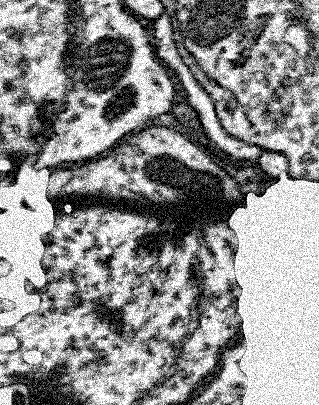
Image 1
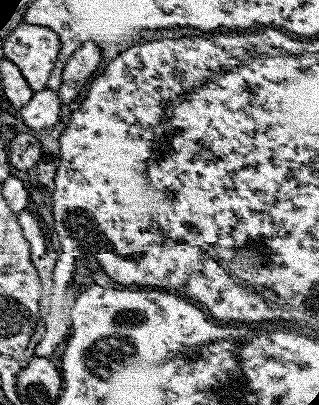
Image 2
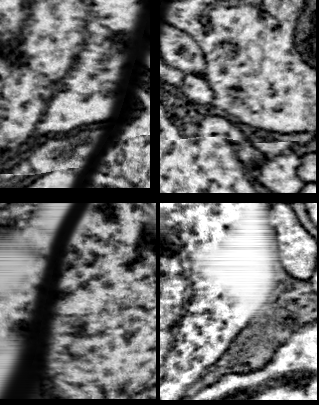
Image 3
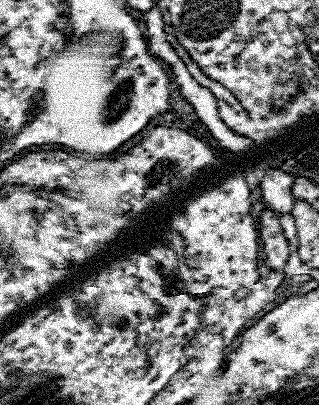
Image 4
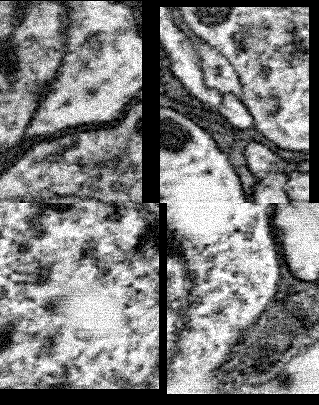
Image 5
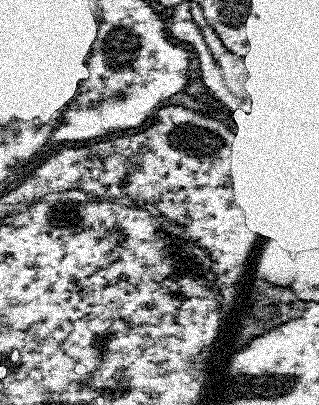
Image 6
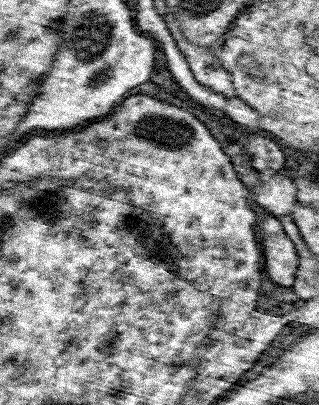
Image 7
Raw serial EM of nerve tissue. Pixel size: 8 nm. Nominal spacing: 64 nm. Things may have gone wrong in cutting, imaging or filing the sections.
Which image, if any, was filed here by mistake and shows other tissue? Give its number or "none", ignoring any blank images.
none

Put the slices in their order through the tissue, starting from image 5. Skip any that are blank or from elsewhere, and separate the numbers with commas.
5, 3, 6, 7, 2, 1, 4

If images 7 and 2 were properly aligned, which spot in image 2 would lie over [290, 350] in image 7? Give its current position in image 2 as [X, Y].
[151, 23]

